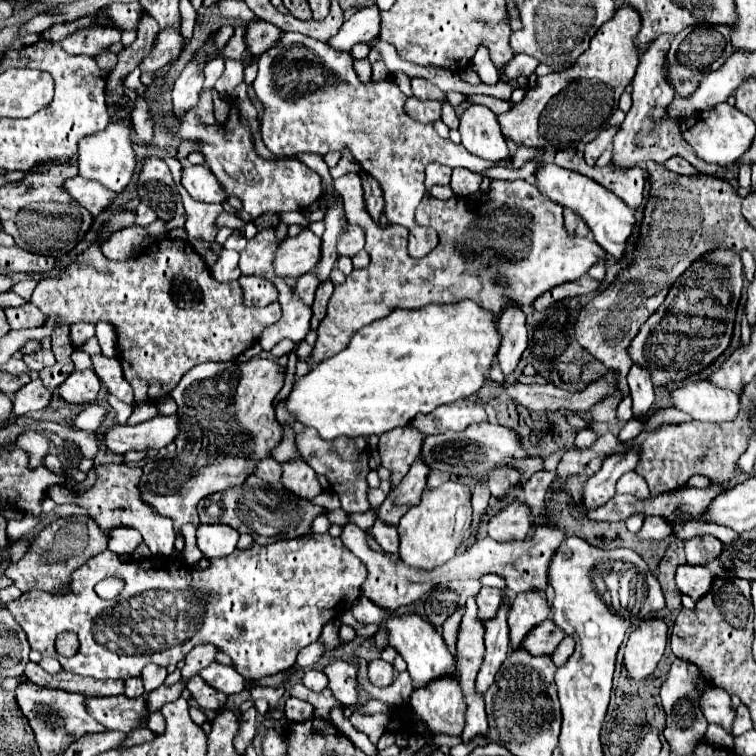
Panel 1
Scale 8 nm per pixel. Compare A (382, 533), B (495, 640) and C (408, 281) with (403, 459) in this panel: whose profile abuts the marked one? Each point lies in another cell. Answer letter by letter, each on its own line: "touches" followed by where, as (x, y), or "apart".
A: apart
B: apart
C: apart

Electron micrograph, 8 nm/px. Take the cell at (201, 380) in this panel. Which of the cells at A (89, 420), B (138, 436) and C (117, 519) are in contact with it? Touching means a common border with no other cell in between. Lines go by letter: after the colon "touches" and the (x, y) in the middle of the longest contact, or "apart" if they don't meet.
A: apart
B: touches (177, 427)
C: touches (150, 504)

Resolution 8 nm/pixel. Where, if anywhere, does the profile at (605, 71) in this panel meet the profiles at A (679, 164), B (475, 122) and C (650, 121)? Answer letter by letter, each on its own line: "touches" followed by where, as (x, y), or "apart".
A: apart
B: touches (501, 129)
C: touches (637, 66)

